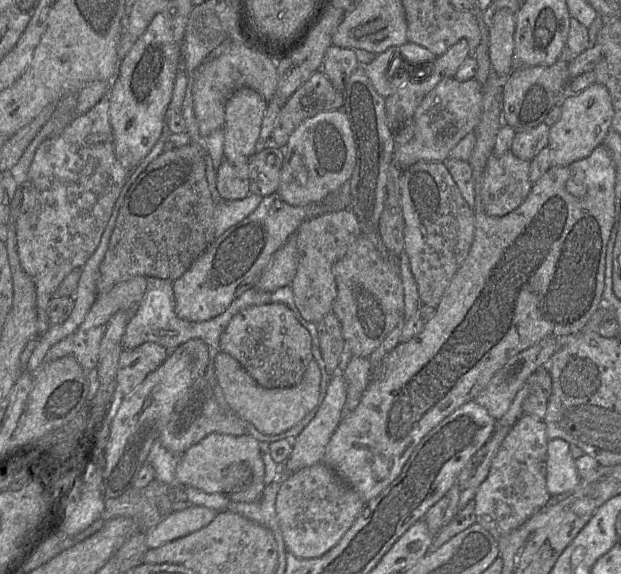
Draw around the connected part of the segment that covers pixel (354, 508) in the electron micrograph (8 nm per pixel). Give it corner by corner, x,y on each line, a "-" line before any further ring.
320,462
283,477
276,499
276,517
285,547
297,558
318,558
336,546
366,506
361,496

